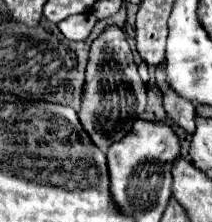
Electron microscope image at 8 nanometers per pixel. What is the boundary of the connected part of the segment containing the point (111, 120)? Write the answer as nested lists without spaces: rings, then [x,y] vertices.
[[[107,25],[97,39],[91,43],[87,73],[85,73],[85,93],[81,101],[79,121],[89,133],[91,141],[107,149],[113,141],[119,141],[145,111],[147,85],[139,77],[137,63],[133,61],[131,47],[127,43],[125,31],[119,25]]]

